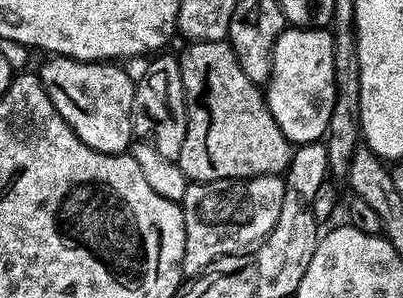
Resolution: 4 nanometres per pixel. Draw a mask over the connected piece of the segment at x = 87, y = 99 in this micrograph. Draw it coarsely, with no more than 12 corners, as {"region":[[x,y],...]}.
{"region":[[50,55],[51,106],[96,152],[132,145],[134,77]]}

